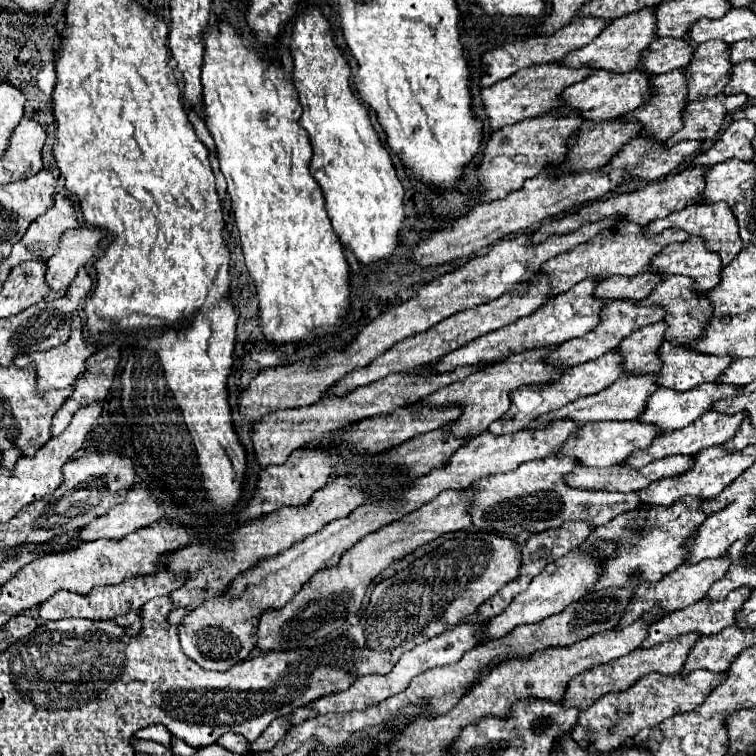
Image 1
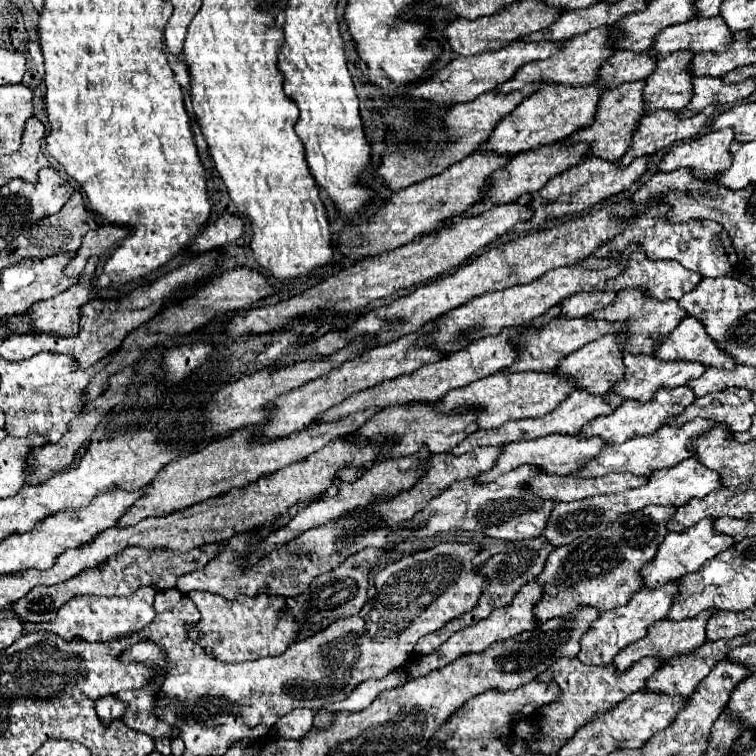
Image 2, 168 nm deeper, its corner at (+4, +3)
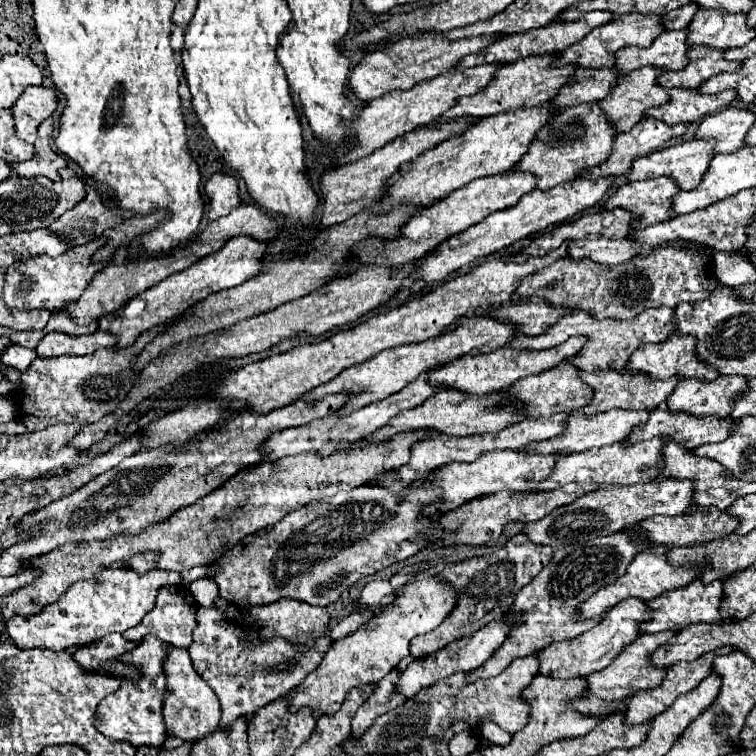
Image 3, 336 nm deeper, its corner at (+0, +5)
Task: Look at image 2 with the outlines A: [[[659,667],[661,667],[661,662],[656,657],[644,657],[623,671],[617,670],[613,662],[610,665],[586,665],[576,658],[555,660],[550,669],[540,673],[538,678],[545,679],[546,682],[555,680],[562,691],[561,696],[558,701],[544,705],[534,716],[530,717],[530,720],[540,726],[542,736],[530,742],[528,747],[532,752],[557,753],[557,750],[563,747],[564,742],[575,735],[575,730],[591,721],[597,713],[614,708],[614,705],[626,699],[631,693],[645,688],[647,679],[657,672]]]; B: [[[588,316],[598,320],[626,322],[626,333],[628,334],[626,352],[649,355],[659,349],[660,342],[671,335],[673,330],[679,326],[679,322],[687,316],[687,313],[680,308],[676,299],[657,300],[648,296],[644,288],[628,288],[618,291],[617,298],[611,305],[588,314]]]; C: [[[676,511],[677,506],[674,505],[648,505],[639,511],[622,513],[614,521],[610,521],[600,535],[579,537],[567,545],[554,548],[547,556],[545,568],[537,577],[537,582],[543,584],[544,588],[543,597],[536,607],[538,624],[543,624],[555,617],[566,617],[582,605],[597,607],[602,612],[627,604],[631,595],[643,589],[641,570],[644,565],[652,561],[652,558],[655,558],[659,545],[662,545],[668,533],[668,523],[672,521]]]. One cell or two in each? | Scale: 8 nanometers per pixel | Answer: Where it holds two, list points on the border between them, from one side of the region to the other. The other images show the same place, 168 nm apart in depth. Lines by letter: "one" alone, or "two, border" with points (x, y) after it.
A: one
B: one
C: one

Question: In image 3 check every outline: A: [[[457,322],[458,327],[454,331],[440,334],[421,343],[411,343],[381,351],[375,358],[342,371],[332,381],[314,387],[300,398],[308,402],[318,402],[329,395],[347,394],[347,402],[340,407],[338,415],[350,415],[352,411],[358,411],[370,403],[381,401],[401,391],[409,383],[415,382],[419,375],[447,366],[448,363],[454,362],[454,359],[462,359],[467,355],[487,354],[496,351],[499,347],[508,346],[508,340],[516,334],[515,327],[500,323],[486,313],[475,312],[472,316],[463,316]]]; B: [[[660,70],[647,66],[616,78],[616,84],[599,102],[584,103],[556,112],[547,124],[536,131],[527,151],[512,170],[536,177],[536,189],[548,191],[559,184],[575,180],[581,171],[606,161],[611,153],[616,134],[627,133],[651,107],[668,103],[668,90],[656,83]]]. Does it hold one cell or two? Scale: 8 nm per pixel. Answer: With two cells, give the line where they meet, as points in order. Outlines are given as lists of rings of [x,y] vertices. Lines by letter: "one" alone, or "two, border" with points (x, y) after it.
A: one
B: two, border (599, 102), (598, 107), (603, 113), (603, 117), (616, 133)

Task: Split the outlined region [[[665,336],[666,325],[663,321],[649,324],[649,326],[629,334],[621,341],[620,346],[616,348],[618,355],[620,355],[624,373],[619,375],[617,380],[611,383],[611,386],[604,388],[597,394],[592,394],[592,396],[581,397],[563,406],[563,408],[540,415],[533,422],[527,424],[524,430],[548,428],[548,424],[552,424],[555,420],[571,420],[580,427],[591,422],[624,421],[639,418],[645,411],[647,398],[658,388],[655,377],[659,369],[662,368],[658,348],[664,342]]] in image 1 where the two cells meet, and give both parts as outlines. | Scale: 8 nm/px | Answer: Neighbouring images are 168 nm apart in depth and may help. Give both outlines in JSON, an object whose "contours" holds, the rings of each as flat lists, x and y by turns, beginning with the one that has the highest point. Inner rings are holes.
{"contours":[[[663,321,649,324,629,334,616,348,624,373,639,376,658,374,662,361,658,348,666,336,666,325]],[[623,373,618,376,611,386,604,388,597,394,592,396,581,397,574,402,558,408,552,412,540,415,537,419,533,420,524,430,539,430,548,428,548,424,552,424,555,420,571,420,575,422,578,427,591,422,610,422,610,421,624,421,635,420,639,418,645,411,647,405,647,398,657,390,657,383,655,382,655,374,649,375,636,375]]]}

